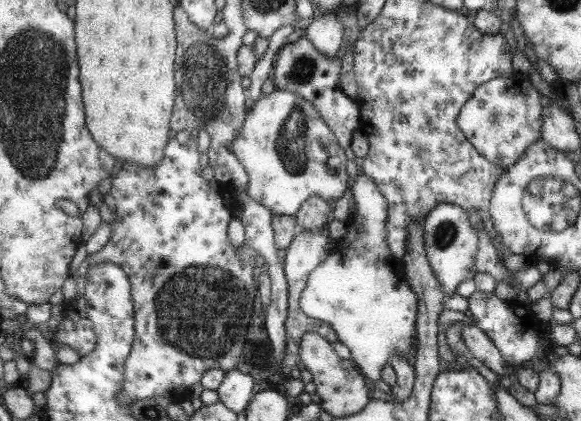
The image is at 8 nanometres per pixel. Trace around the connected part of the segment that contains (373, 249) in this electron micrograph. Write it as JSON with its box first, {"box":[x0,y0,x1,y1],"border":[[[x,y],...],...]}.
{"box":[299,173,418,381],"border":[[[358,173],[350,186],[354,197],[355,212],[351,213],[344,225],[346,234],[334,241],[334,247],[326,259],[307,277],[307,285],[299,297],[299,308],[308,317],[327,323],[337,335],[337,341],[349,349],[350,360],[354,361],[368,381],[382,379],[383,365],[396,357],[411,361],[414,354],[415,319],[418,304],[415,292],[410,288],[403,270],[403,262],[396,258],[386,242],[388,203],[380,193],[375,181]]]}

